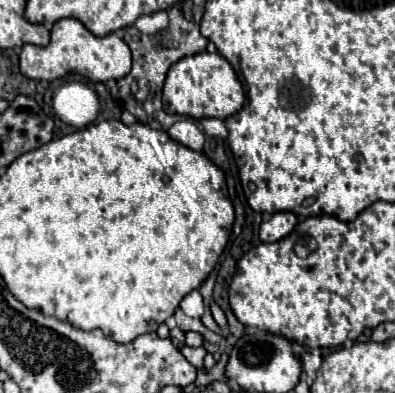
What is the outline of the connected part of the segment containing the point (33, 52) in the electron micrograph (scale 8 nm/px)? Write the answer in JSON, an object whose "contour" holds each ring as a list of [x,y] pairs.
{"contour":[[[61,19],[51,29],[51,41],[45,47],[23,45],[19,55],[21,73],[29,79],[45,79],[55,81],[65,77],[67,73],[79,73],[89,81],[107,83],[109,79],[121,79],[131,71],[131,49],[129,45],[117,37],[115,33],[105,37],[95,37],[85,25],[77,19]]]}

